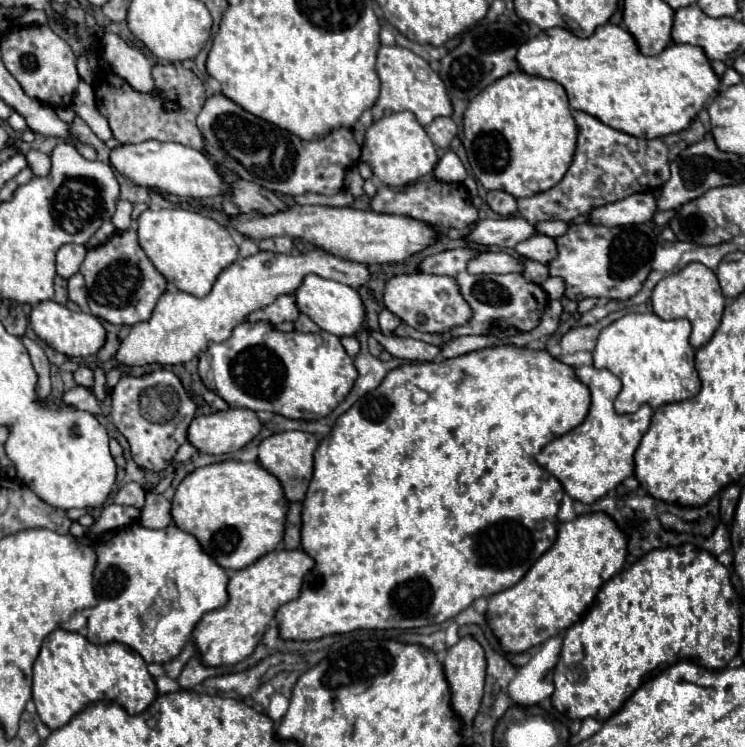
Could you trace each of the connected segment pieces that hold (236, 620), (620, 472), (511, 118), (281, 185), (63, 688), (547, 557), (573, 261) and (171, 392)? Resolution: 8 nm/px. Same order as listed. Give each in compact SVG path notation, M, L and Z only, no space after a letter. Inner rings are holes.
M276 549L260 557L256 563L232 573L228 581L228 603L220 609L206 613L192 631L196 653L202 665L236 665L248 655L252 655L268 623L274 619L278 607L288 601L294 601L300 595L302 579L312 567L314 561L304 551Z
M594 365L574 367L576 377L590 389L590 411L586 419L572 431L550 441L538 455L540 467L550 471L564 487L564 491L576 501L592 503L616 489L634 471L634 451L650 427L652 409L642 405L632 415L618 415L614 411L614 399L618 395L620 379L608 369L596 369Z
M524 71L508 73L506 77L500 77L500 81L488 85L488 89L482 89L468 103L468 109L464 113L462 143L466 147L474 175L488 191L504 189L516 199L548 191L564 177L576 149L576 121L568 105L568 95L556 81L528 75Z
M214 93L204 103L196 123L204 137L206 151L222 169L234 171L240 179L254 181L270 191L286 195L302 195L306 191L322 195L340 193L344 189L346 169L360 157L360 145L350 129L336 129L324 139L302 141L290 131L244 111L222 93Z
M56 629L42 645L34 663L32 677L32 701L38 717L50 729L64 727L80 709L92 701L114 701L126 709L128 715L138 715L150 707L158 697L156 683L146 669L144 659L122 643L92 645L80 633L68 633Z
M604 513L578 515L574 521L558 525L554 545L530 567L530 571L510 589L488 599L486 619L504 653L524 653L544 643L544 637L560 633L580 621L600 587L612 579L626 563L624 533L604 517Z
M572 225L564 237L556 239L558 257L548 263L550 275L566 281L566 297L580 301L586 297L630 299L636 295L650 273L650 261L656 245L656 231L646 225L604 227L604 225Z
M158 369L142 377L122 375L112 391L112 423L130 443L132 459L140 469L162 471L172 463L178 447L186 443L186 431L194 413L194 401L186 395L180 379L168 369Z

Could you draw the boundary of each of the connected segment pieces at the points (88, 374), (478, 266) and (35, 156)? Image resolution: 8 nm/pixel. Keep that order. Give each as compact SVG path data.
M80 367L76 373L74 373L74 379L78 385L82 387L92 387L94 385L94 371L90 367Z
M486 251L468 263L468 271L478 273L522 273L524 263L504 251Z
M30 149L26 153L26 159L28 159L28 165L30 165L30 169L34 171L36 177L48 175L48 171L50 171L50 157L46 153L40 153L36 149Z

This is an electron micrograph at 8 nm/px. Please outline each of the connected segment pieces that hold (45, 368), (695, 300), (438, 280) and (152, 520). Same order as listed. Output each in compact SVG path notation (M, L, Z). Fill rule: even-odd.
M26 335L20 337L24 347L28 349L30 353L30 359L32 359L32 365L38 373L38 397L46 397L50 393L50 361L46 357L46 353L42 351L42 347L38 343L34 343L32 339L28 339Z
M690 263L682 271L664 277L652 291L652 307L660 319L688 319L692 323L690 345L694 349L706 345L722 321L724 295L716 275L702 263Z
M410 273L392 277L386 283L384 305L388 311L396 313L404 323L422 333L446 333L454 327L466 325L472 317L472 309L468 301L460 295L460 287L456 279L446 275L428 275L428 273Z
M148 493L146 505L142 507L138 523L142 527L148 527L148 529L164 529L170 525L170 521L172 521L170 503L166 501L166 497L156 495L156 493Z

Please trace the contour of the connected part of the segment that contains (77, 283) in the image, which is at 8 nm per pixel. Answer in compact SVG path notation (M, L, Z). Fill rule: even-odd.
M76 273L68 279L68 295L70 295L70 301L80 305L84 311L88 309L88 305L86 305L86 285L84 285L84 277L80 273Z

